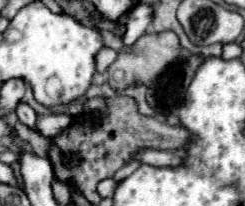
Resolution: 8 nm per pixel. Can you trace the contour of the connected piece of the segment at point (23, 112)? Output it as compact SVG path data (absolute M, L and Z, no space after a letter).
M19 104L17 106L17 118L27 126L27 128L31 128L33 132L37 132L37 114L33 112L33 108L29 108L27 104Z

